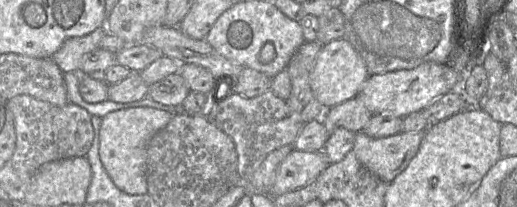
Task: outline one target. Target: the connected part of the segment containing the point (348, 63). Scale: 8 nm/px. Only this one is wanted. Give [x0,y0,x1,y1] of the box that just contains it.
[310,38,369,109]

